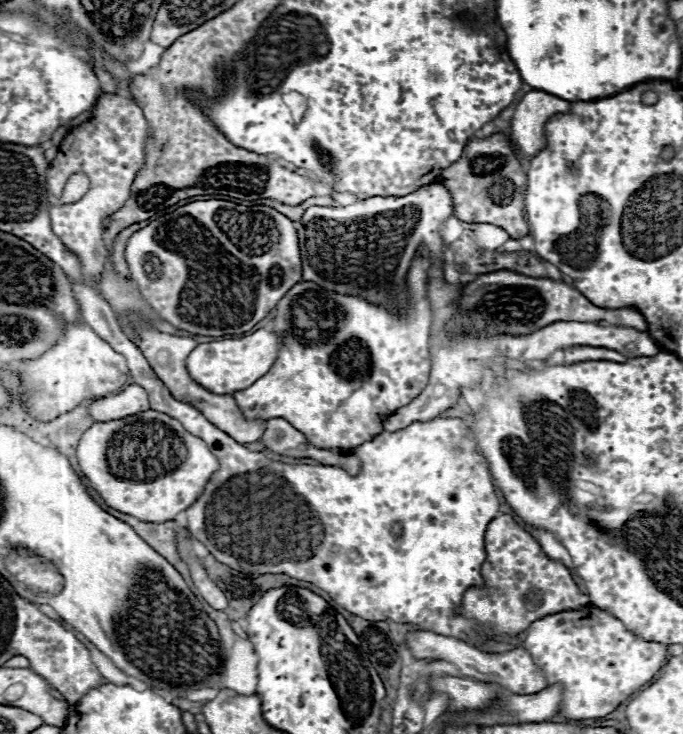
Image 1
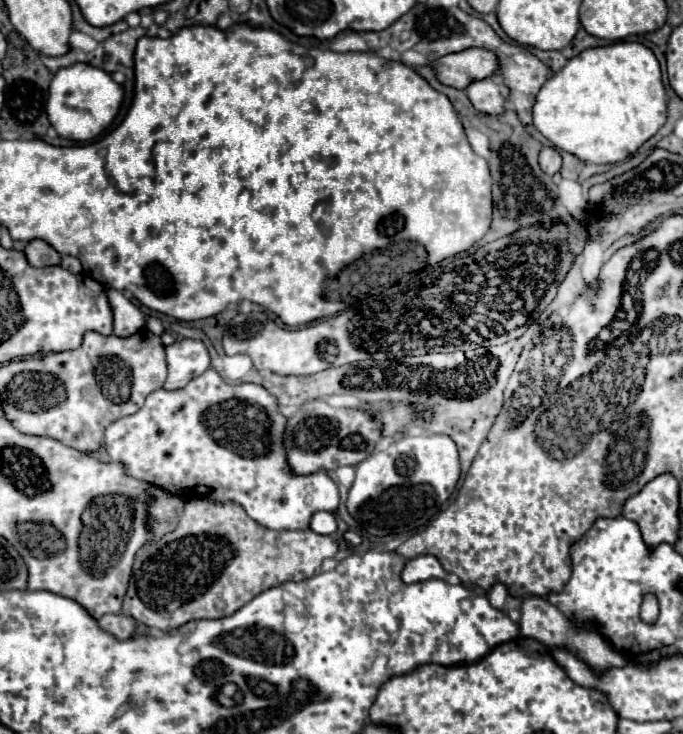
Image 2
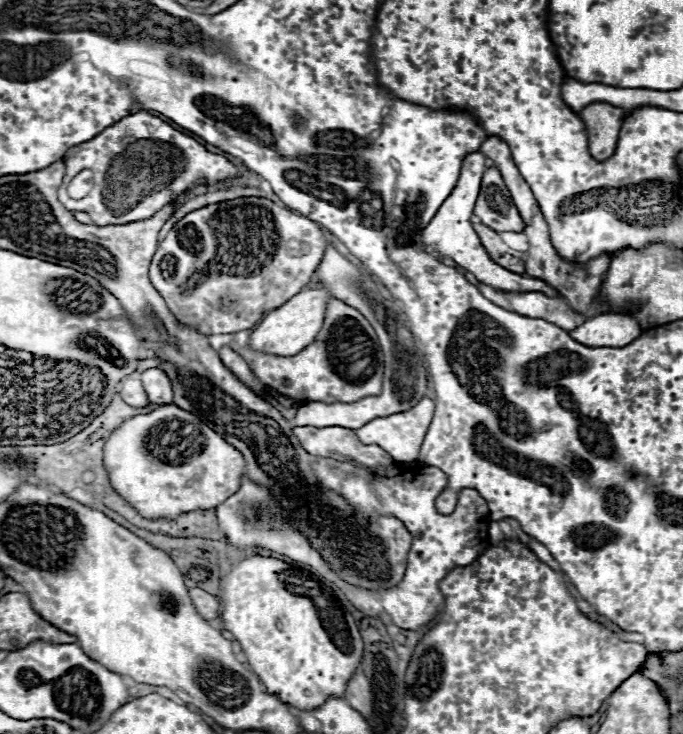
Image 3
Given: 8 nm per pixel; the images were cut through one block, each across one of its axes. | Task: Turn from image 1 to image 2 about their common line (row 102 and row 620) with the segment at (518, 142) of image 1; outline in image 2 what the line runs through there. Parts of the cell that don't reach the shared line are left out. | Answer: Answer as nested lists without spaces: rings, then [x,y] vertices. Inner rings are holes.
[[[530,596],[522,602],[520,608],[520,622],[518,622],[518,634],[524,638],[534,638],[542,644],[546,644],[548,648],[564,648],[566,652],[576,654],[590,670],[594,672],[606,672],[610,668],[622,668],[626,666],[626,658],[618,652],[614,652],[614,648],[608,644],[606,640],[594,632],[594,630],[574,630],[574,626],[570,626],[570,620],[556,608],[552,606],[548,600],[538,598],[538,596]]]

